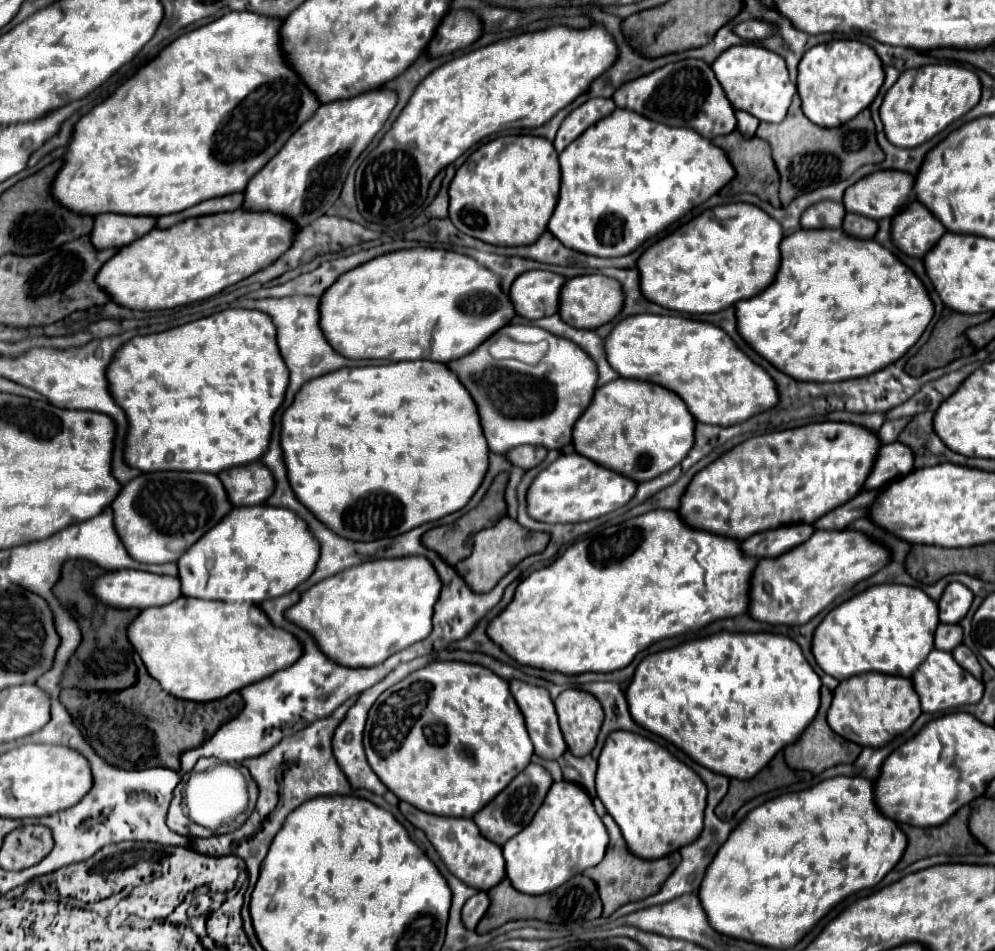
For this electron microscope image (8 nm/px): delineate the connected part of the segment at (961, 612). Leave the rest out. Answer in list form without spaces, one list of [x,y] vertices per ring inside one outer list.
[[[958,582],[948,584],[938,602],[940,622],[958,624],[966,616],[968,608],[972,604],[972,598],[974,598],[974,594],[964,584],[958,584]]]

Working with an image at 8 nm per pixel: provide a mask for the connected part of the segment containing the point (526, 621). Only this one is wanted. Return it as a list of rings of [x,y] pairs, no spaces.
[[[650,510],[578,540],[554,564],[532,572],[520,582],[504,612],[488,624],[488,636],[520,664],[558,670],[568,676],[620,670],[656,640],[746,612],[750,572],[758,560],[746,560],[738,552],[738,544],[742,542],[688,526],[678,510]]]

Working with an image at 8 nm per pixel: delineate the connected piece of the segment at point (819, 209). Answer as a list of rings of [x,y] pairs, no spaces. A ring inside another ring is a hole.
[[[818,202],[812,204],[804,214],[802,214],[802,228],[810,230],[810,228],[840,228],[842,220],[844,220],[844,206],[840,202]]]

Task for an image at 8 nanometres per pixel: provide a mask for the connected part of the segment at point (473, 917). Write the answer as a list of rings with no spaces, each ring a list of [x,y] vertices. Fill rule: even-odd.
[[[478,892],[476,896],[472,896],[464,908],[462,908],[462,922],[468,930],[474,930],[476,924],[480,922],[480,918],[484,916],[484,912],[488,910],[490,906],[490,898],[486,892]]]

